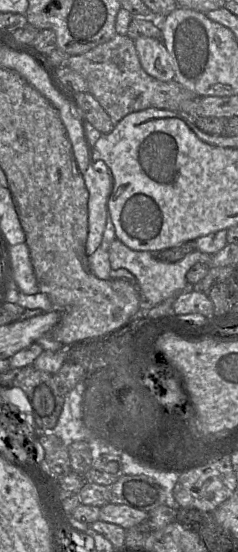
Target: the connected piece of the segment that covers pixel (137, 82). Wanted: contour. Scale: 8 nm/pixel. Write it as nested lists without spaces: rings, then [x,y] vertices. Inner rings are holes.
[[[116,34],[111,40],[82,55],[70,56],[67,67],[85,79],[88,92],[94,96],[115,124],[126,115],[147,108],[181,113],[182,101],[205,97],[197,96],[175,80],[163,82],[148,75],[140,64],[134,40],[127,35]]]

